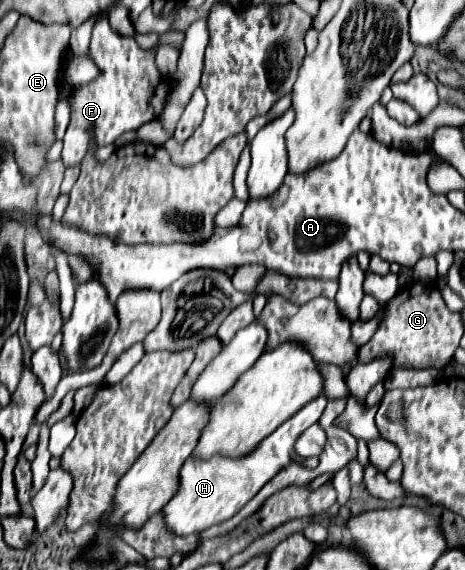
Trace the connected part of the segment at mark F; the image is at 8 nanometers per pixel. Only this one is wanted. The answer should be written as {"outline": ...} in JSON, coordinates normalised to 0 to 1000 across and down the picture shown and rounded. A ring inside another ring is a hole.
{"outline":[[[228,30],[211,33],[202,44],[194,100],[211,114],[215,132],[194,146],[155,153],[151,216],[138,237],[138,261],[129,275],[138,293],[172,289],[194,247],[206,247],[211,258],[241,254],[262,233],[292,230],[310,216],[344,209],[344,198],[353,195],[357,174],[370,160],[370,142],[344,142],[344,128],[331,114],[331,93],[301,86],[288,65],[262,65],[245,58]]]}

